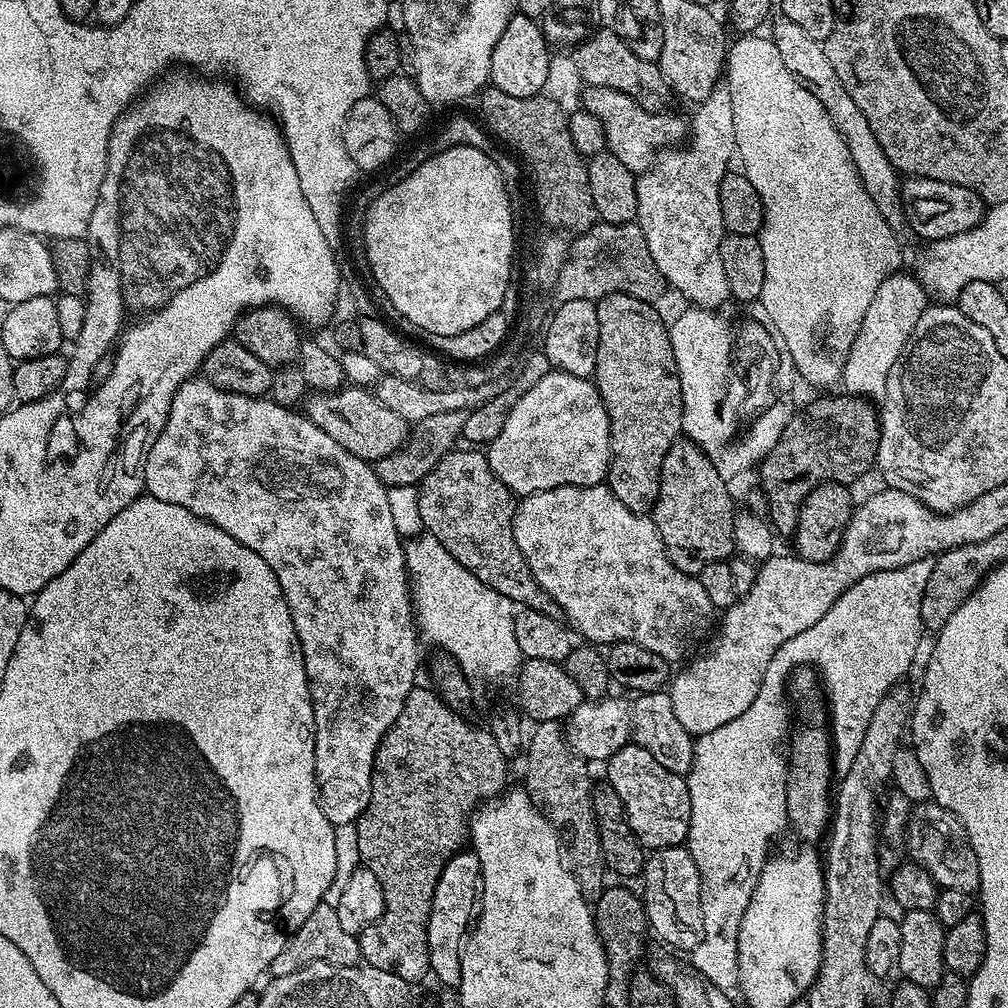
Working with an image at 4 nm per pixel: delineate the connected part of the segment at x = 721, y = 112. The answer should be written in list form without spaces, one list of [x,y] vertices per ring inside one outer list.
[[[717,87],[716,91],[710,94],[710,98],[702,101],[699,108],[700,121],[694,124],[696,140],[689,139],[683,146],[659,153],[656,163],[647,172],[639,173],[636,182],[638,210],[635,223],[640,225],[642,234],[645,235],[650,257],[654,258],[654,264],[663,274],[665,285],[669,289],[677,288],[688,299],[689,305],[716,310],[721,307],[719,304],[729,303],[730,300],[726,286],[726,270],[722,270],[720,253],[720,243],[726,235],[720,201],[720,183],[730,170],[731,164],[728,163],[736,156],[734,110],[730,106],[727,87]]]

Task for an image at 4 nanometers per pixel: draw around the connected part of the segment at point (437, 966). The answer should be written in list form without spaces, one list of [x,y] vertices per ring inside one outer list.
[[[461,850],[453,852],[451,858],[442,866],[442,874],[438,874],[438,886],[434,890],[432,909],[428,919],[428,957],[430,972],[437,976],[443,987],[459,989],[462,978],[462,962],[460,949],[462,945],[456,940],[456,932],[469,931],[478,908],[482,889],[480,886],[480,863],[475,852]]]

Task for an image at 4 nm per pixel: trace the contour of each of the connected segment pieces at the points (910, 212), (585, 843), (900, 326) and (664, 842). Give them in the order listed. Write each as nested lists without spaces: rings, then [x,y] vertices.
[[[925,176],[907,177],[900,185],[900,201],[904,203],[906,216],[911,224],[912,220],[916,220],[913,222],[912,228],[924,239],[924,242],[945,240],[954,234],[962,234],[966,230],[977,228],[984,221],[986,211],[984,200],[978,198],[978,194],[974,194],[974,190],[966,190],[966,186],[954,186],[954,182],[938,182],[934,178]]]
[[[561,721],[537,723],[526,740],[528,769],[524,772],[522,787],[543,816],[559,831],[563,843],[570,852],[570,867],[580,882],[582,894],[589,902],[595,902],[606,887],[604,853],[600,851],[600,831],[594,818],[592,789],[594,779],[588,773],[589,761],[584,760],[568,744],[566,728]]]
[[[901,270],[888,276],[866,309],[858,334],[844,357],[844,369],[840,371],[839,383],[844,384],[843,391],[849,396],[883,397],[886,378],[894,362],[898,362],[898,354],[902,354],[914,326],[918,326],[918,318],[922,318],[924,309],[929,307],[929,293],[915,275],[907,276],[906,272]]]
[[[630,742],[606,761],[606,783],[614,786],[626,810],[628,825],[645,849],[674,848],[683,845],[690,830],[690,790],[681,773],[666,770],[650,750]]]

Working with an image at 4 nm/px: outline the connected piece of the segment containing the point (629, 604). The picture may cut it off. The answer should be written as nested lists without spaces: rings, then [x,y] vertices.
[[[604,484],[589,488],[566,486],[523,497],[510,519],[514,542],[518,542],[518,550],[522,550],[532,577],[550,594],[557,609],[565,612],[567,623],[579,635],[581,632],[585,641],[607,646],[629,640],[675,662],[679,656],[687,657],[688,647],[711,626],[714,609],[700,579],[678,570],[670,562],[651,515],[622,506]]]

